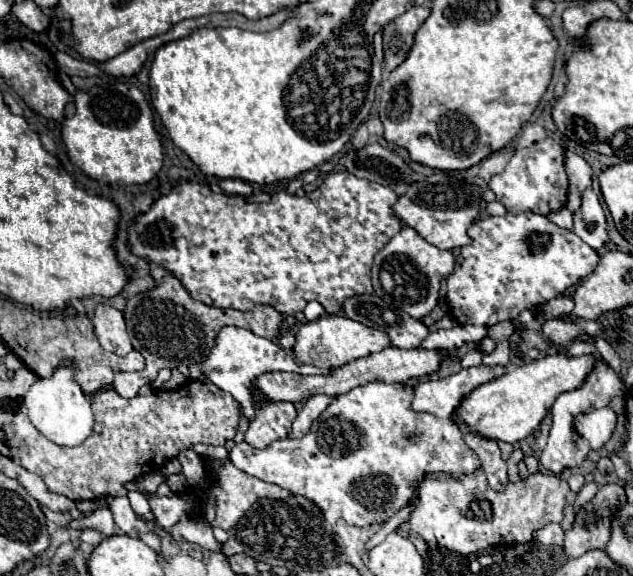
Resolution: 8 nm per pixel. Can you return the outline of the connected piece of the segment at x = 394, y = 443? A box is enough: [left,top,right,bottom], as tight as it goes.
[231,382,481,528]

